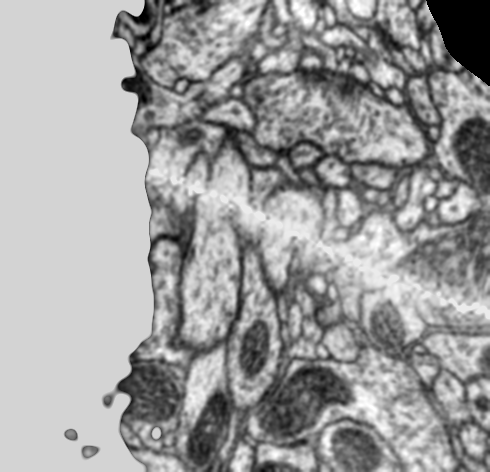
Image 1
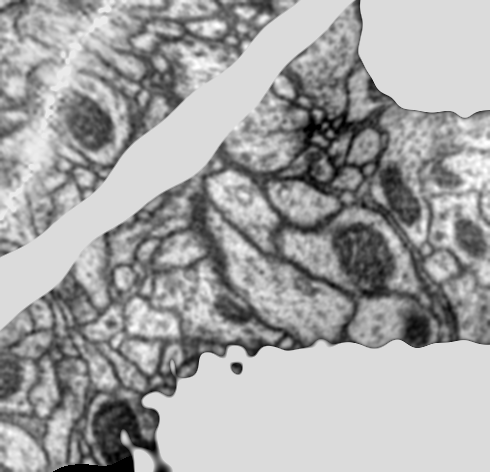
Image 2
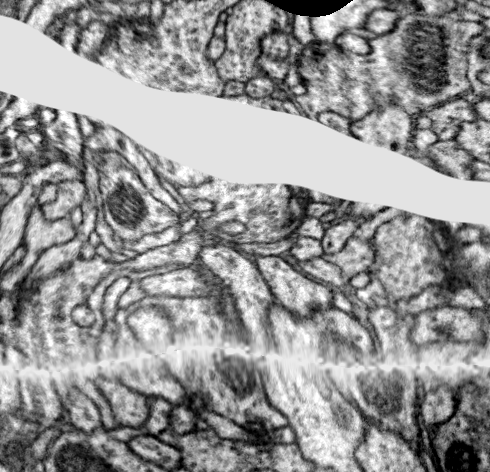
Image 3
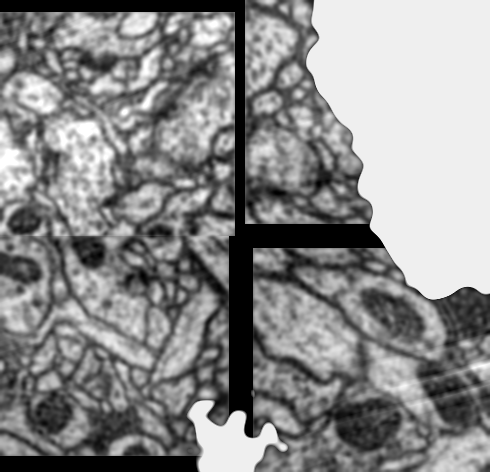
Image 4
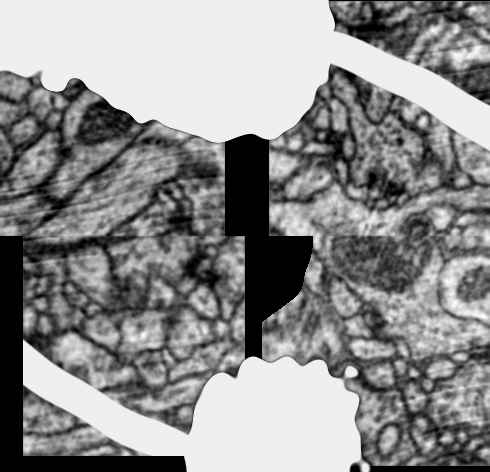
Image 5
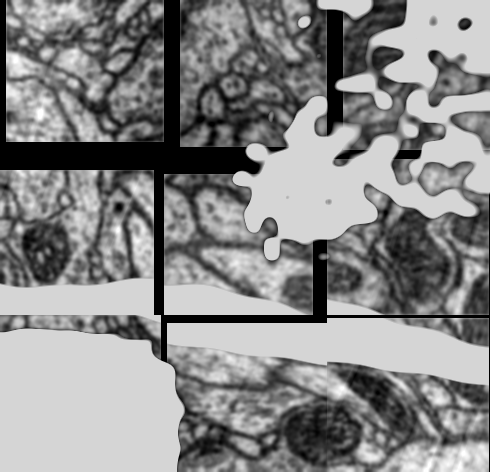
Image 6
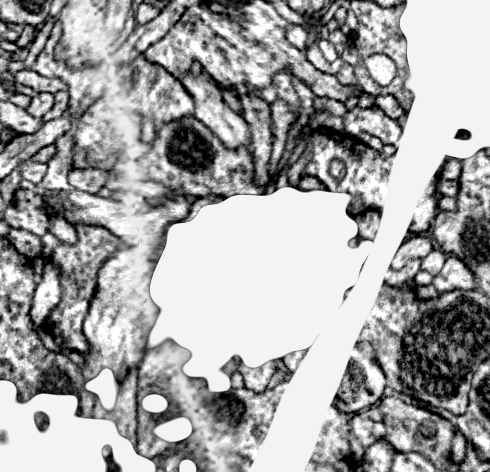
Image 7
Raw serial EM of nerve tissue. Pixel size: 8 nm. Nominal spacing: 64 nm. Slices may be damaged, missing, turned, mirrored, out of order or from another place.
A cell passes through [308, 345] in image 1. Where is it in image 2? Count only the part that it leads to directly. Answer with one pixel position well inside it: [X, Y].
[346, 178]

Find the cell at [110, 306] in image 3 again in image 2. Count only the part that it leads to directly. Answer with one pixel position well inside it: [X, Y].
[145, 252]

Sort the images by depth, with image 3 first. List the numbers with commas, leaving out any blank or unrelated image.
3, 2, 5, 7, 4, 1, 6

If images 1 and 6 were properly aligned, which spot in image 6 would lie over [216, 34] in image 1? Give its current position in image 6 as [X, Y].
[42, 118]

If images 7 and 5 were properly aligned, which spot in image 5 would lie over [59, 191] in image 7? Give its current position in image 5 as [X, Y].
[137, 327]

